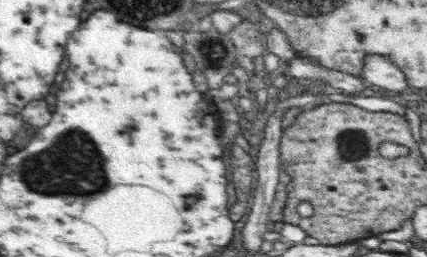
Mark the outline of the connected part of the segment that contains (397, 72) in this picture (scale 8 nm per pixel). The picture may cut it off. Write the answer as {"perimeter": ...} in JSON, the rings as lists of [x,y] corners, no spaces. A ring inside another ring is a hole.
{"perimeter":[[[371,54],[365,56],[360,78],[365,84],[374,84],[379,88],[400,93],[409,87],[401,69],[381,55]]]}

